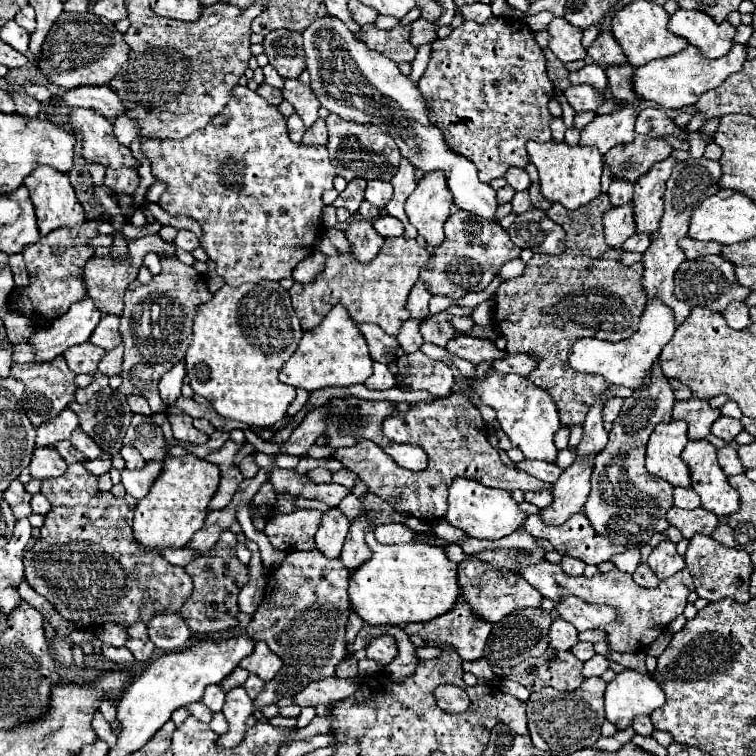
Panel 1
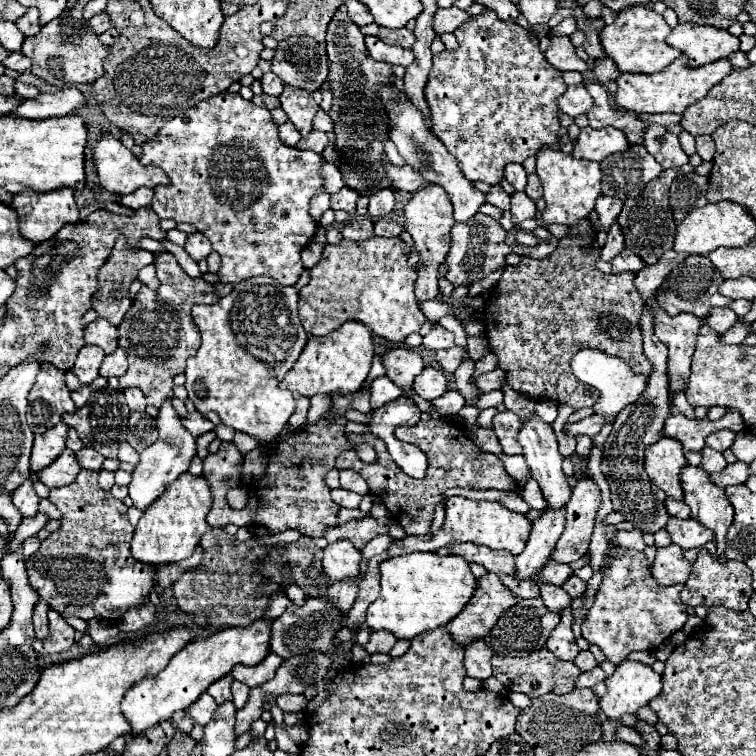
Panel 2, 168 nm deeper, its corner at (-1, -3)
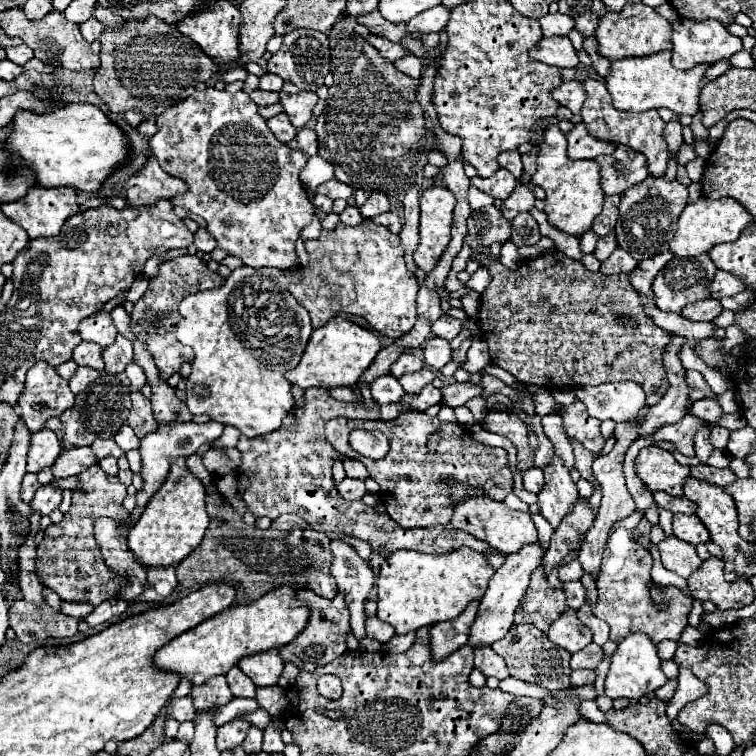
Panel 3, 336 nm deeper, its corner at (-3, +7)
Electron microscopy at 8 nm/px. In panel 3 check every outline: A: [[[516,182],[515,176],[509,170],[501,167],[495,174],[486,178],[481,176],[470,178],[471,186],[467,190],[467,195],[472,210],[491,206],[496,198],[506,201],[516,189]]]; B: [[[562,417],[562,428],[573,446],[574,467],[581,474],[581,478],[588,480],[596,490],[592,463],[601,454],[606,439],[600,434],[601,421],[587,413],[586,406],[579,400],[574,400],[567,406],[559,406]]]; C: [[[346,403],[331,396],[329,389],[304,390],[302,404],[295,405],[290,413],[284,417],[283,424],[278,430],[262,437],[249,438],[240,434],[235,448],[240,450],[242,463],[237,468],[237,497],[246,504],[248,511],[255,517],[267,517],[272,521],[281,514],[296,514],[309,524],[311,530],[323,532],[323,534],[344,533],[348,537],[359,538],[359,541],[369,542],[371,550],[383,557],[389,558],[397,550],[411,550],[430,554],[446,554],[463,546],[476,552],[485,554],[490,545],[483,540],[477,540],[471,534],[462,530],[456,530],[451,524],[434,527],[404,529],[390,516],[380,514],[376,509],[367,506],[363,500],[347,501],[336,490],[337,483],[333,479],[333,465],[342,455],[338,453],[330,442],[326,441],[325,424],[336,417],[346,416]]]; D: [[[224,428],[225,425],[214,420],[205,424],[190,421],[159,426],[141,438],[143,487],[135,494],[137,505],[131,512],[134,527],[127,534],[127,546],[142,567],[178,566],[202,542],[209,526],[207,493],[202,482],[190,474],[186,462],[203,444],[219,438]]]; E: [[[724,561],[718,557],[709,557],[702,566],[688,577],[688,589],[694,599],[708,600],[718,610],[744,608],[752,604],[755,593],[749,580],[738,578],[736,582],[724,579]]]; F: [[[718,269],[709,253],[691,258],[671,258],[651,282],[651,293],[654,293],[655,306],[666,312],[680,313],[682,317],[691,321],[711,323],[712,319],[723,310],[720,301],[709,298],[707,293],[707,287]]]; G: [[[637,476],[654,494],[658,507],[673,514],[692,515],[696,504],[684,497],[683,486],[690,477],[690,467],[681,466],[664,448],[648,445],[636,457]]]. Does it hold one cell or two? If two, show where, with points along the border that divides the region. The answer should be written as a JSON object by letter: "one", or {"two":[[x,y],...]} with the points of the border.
{"A":{"two":[[471,186],[477,187],[493,199]]},"B":{"two":[[571,441],[578,442],[583,447],[597,454]]},"C":"one","D":{"two":[[186,459],[179,456],[169,465],[164,481],[144,505],[142,513],[135,523]]},"E":"one","F":{"two":[[708,296],[691,303],[686,303],[680,312]]},"G":{"two":[[652,492],[661,490],[670,495],[683,497]]}}

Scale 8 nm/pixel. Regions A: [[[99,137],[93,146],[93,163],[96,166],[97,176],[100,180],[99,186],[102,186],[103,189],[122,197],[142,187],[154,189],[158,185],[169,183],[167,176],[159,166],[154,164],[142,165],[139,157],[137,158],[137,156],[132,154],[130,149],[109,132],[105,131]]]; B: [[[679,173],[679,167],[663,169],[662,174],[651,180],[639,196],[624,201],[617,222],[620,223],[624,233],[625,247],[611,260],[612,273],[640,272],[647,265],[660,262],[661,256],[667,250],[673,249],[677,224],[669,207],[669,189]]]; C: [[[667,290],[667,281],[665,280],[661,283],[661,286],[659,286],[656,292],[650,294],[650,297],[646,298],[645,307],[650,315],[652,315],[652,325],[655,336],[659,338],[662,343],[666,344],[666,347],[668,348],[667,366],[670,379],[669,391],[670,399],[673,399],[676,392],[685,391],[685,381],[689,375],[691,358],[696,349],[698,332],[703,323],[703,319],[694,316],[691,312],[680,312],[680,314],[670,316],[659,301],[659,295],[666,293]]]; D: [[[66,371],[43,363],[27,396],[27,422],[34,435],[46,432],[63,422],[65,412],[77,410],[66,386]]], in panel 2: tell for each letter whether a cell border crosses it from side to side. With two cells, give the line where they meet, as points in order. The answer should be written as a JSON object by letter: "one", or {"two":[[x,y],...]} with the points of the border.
{"A":"one","B":{"two":[[625,247],[631,247],[647,264]]},"C":"one","D":"one"}

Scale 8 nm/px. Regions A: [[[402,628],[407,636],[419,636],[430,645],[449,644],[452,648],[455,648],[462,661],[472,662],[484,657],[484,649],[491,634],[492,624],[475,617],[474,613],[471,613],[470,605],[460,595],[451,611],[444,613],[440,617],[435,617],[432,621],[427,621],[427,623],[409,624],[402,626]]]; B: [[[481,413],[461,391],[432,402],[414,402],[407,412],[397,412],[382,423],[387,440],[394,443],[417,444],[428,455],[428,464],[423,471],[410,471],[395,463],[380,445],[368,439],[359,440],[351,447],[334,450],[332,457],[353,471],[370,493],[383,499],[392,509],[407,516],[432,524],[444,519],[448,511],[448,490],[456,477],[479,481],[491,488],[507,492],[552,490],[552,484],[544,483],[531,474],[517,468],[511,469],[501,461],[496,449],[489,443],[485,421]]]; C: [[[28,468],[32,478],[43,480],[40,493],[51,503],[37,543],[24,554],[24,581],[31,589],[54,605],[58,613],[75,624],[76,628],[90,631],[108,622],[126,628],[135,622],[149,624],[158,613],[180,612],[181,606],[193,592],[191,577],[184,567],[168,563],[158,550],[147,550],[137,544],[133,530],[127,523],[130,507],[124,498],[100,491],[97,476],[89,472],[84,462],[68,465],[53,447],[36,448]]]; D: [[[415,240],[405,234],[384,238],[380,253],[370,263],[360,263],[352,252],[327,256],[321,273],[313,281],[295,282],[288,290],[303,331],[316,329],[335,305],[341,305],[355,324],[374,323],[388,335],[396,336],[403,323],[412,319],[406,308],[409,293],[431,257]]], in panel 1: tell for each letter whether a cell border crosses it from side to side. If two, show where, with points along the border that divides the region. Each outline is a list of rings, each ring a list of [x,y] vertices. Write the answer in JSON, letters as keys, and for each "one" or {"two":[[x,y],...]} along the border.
{"A":"one","B":"one","C":{"two":[[68,465],[59,476],[43,480]]},"D":"one"}

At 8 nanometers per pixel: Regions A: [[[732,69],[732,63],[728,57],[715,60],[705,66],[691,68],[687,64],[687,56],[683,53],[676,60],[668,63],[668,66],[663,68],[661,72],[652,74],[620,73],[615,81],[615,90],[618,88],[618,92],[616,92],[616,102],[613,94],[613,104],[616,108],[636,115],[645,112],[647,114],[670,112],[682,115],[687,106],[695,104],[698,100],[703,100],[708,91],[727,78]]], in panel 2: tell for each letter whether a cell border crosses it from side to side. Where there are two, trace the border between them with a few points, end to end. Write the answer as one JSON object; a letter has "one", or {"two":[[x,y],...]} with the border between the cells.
{"A":"one"}

